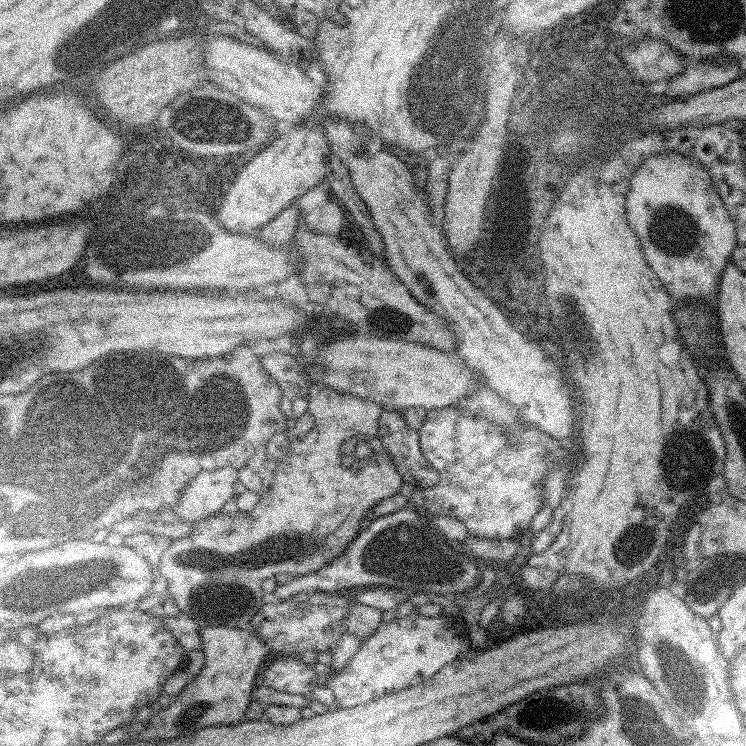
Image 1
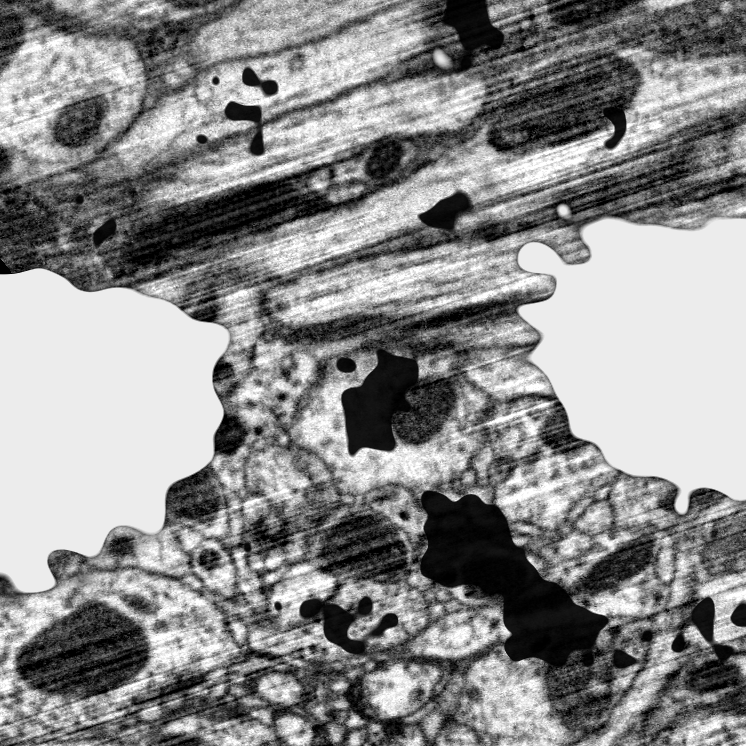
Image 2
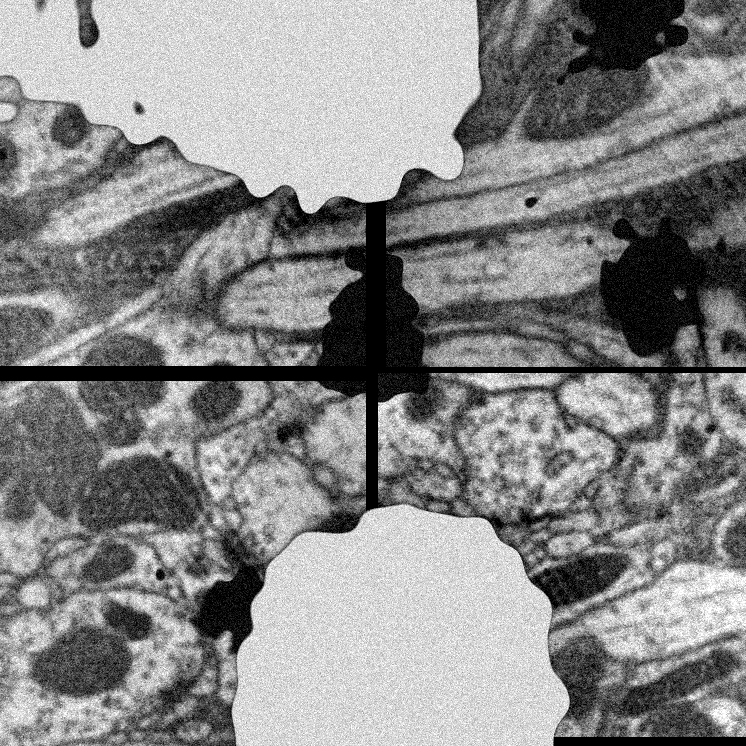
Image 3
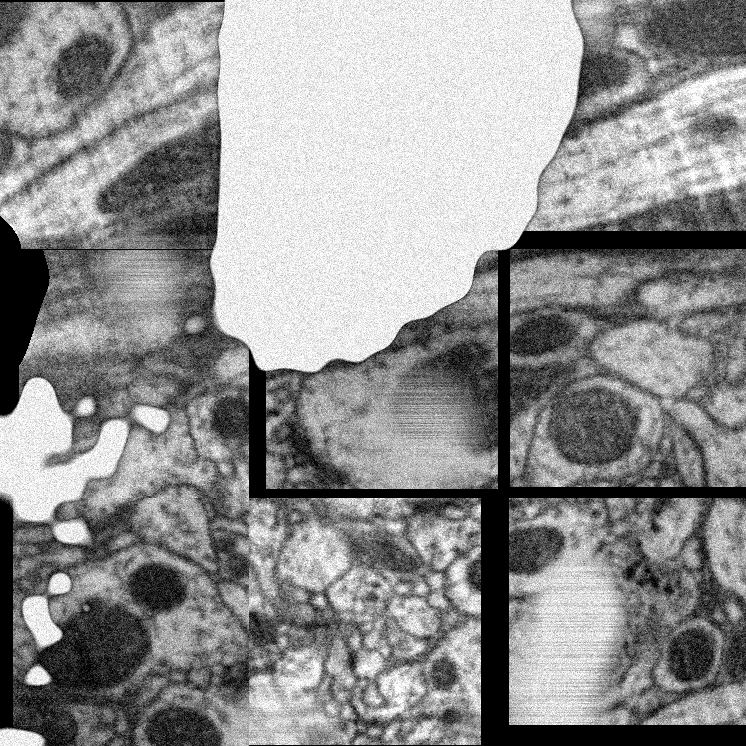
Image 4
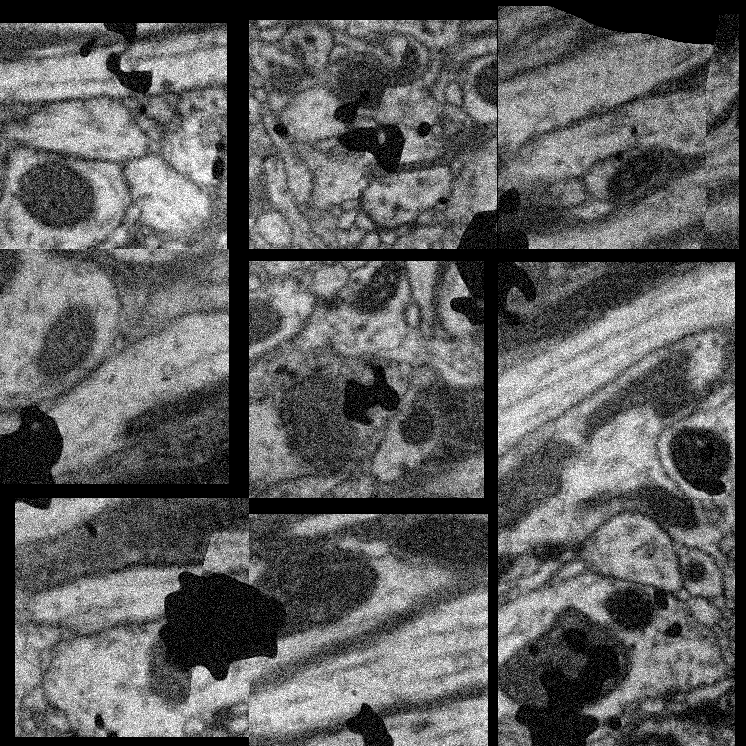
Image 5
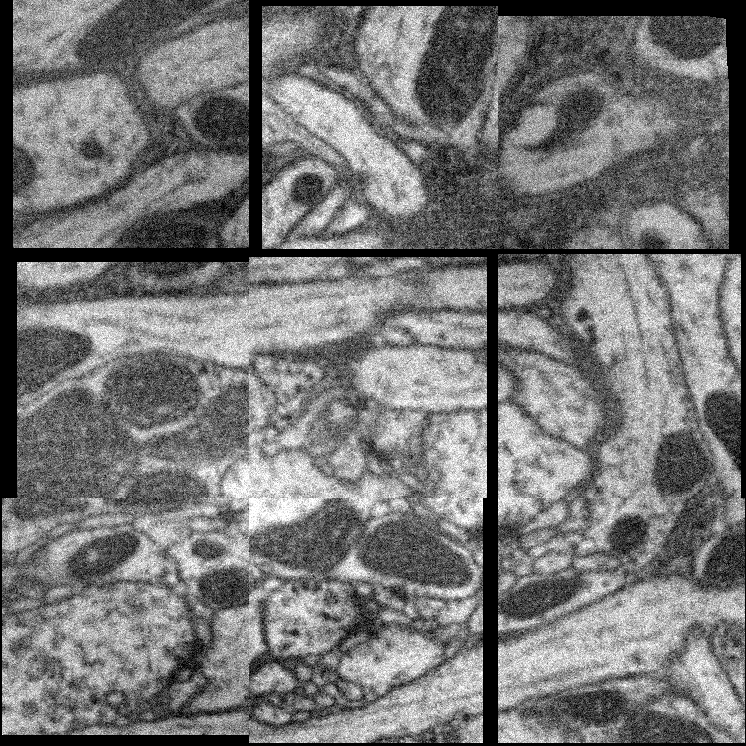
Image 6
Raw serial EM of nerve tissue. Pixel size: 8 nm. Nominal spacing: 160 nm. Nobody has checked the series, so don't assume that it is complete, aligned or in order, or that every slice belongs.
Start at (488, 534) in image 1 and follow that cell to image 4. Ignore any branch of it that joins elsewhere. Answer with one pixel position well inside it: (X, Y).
(600, 428)

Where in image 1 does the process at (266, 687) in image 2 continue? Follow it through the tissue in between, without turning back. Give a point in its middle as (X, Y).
(292, 675)

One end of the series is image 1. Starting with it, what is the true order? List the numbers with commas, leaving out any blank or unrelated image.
1, 6, 3, 2, 5, 4

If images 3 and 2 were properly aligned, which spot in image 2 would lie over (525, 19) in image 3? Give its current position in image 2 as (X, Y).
(512, 25)

